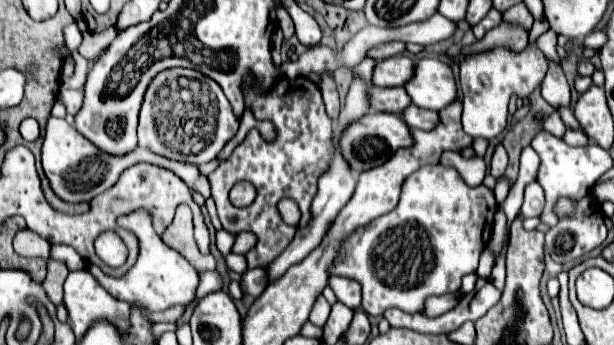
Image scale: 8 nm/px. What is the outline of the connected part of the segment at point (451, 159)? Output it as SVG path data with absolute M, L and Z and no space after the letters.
M443 152L441 164L453 166L469 186L479 186L483 182L483 178L485 178L483 168L485 168L485 174L487 174L487 164L483 166L483 158L479 158L479 156L463 158L459 152Z

